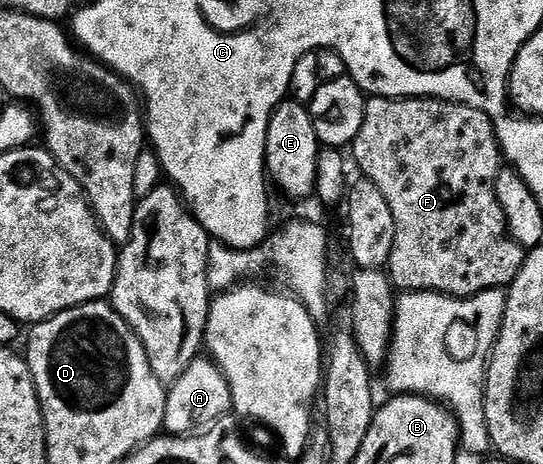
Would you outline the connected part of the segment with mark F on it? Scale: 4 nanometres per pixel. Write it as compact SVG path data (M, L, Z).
M372 96L366 102L364 126L352 145L354 160L358 163L361 175L372 181L384 194L388 207L392 210L392 218L396 222L396 242L392 246L388 275L395 287L403 293L408 292L442 292L445 296L465 298L475 296L478 292L487 292L489 288L505 289L513 284L514 279L520 274L522 264L526 261L527 253L521 244L516 244L506 227L506 215L498 201L496 182L498 173L504 164L502 149L498 142L498 133L494 121L486 112L476 110L467 104L456 104L452 100L436 100L412 96L409 98L395 98L392 96Z

